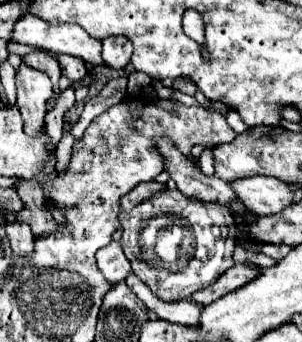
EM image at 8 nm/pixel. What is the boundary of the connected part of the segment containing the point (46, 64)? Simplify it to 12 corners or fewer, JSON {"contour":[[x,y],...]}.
{"contour":[[44,51],[22,55],[22,63],[50,77],[54,95],[47,103],[50,111],[61,93],[60,65]]}

